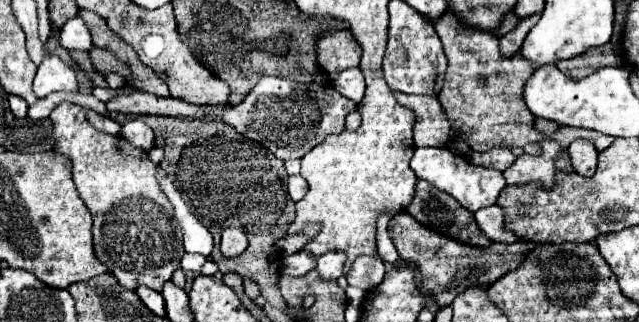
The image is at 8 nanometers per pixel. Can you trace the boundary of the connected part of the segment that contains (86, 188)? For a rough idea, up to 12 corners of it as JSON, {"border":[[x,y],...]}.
{"border":[[87,109],[51,111],[95,219],[95,255],[123,287],[161,291],[183,229],[127,139]]}

